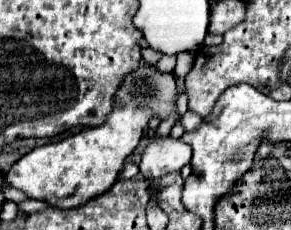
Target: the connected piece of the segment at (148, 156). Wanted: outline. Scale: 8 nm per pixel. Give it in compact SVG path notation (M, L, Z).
M152 136L146 148L142 150L140 172L156 180L168 172L182 170L182 166L190 162L190 156L192 156L192 148L182 138Z

